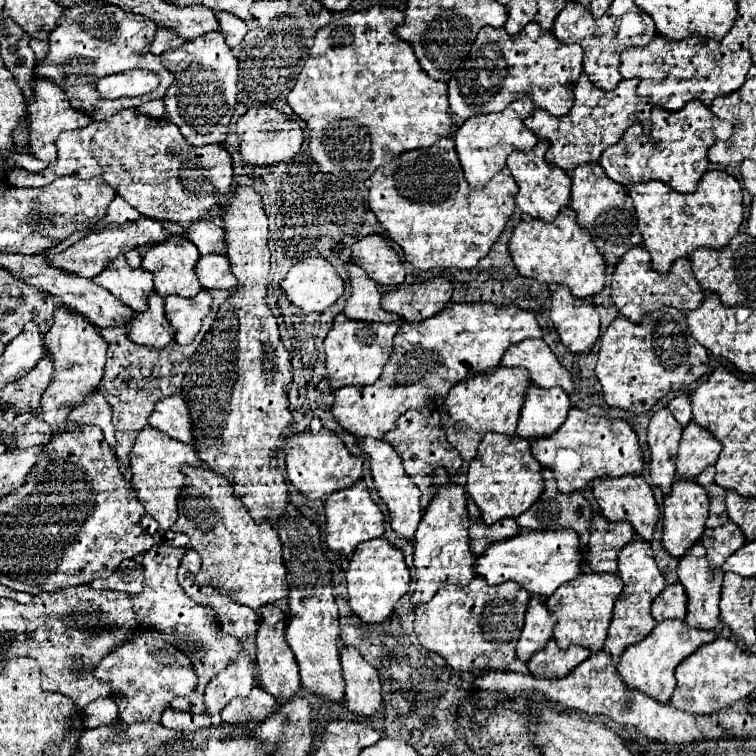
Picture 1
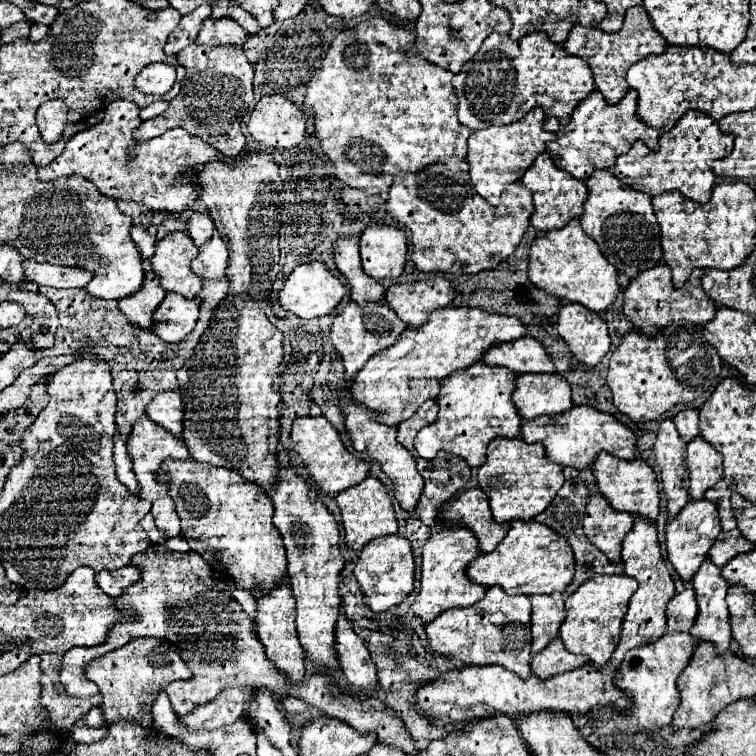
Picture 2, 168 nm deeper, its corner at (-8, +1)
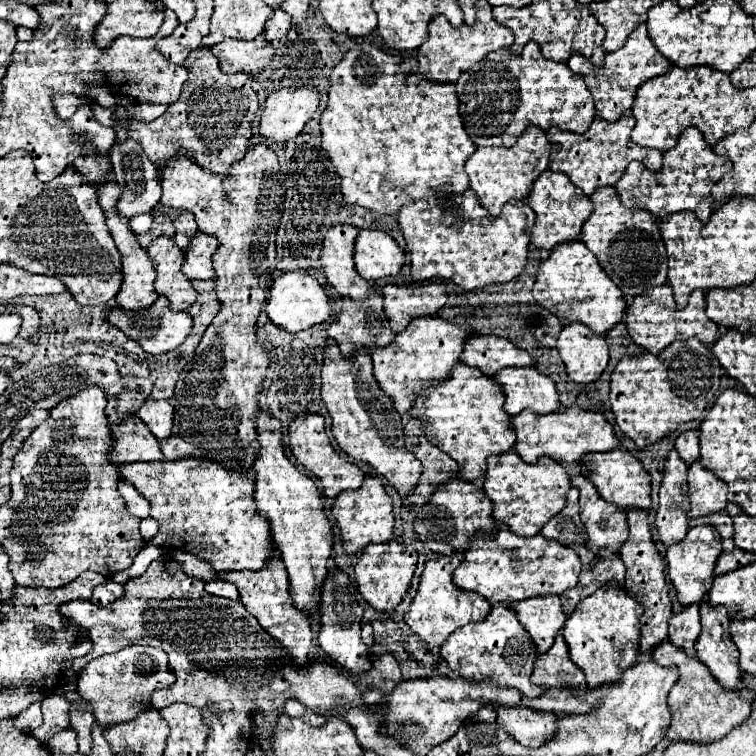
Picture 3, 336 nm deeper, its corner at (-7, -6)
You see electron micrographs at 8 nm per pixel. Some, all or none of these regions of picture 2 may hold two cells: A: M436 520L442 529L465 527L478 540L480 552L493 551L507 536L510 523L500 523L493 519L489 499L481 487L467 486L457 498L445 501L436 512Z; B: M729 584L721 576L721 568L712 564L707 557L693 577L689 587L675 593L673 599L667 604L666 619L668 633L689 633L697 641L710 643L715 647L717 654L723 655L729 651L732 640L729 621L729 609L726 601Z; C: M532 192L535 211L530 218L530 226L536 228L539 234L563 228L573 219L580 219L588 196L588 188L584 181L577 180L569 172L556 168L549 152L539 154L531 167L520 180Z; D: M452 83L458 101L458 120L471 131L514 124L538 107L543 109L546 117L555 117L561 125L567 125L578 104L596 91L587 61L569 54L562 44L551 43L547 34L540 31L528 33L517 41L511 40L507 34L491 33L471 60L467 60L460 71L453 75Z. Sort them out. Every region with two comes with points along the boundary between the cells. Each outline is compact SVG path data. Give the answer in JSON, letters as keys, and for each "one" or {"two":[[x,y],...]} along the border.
{"A":"one","B":{"two":[[689,586],[695,594],[697,613],[688,632]]},"C":"one","D":"one"}

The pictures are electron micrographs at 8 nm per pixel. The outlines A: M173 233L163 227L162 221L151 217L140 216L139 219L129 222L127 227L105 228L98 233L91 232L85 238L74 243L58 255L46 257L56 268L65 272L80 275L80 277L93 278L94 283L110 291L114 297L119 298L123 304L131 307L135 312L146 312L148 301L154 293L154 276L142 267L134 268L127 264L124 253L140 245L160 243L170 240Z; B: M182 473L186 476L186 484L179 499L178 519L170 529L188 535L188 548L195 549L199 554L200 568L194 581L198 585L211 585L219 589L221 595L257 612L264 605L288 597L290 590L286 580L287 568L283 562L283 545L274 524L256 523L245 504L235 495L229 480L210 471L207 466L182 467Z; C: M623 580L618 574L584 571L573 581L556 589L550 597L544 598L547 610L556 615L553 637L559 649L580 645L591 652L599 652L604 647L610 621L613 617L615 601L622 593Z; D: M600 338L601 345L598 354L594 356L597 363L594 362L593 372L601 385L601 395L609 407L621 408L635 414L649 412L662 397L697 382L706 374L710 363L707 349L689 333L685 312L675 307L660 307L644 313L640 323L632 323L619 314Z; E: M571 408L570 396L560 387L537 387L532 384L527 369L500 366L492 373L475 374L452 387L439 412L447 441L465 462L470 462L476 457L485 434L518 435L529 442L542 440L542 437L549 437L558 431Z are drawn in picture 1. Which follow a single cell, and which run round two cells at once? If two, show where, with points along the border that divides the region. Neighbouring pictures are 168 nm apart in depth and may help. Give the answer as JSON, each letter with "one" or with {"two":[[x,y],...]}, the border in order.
{"A":{"two":[[123,256],[118,255],[93,278]]},"B":"one","C":"one","D":"one","E":{"two":[[531,383],[528,386],[520,408],[515,429],[516,434]]}}

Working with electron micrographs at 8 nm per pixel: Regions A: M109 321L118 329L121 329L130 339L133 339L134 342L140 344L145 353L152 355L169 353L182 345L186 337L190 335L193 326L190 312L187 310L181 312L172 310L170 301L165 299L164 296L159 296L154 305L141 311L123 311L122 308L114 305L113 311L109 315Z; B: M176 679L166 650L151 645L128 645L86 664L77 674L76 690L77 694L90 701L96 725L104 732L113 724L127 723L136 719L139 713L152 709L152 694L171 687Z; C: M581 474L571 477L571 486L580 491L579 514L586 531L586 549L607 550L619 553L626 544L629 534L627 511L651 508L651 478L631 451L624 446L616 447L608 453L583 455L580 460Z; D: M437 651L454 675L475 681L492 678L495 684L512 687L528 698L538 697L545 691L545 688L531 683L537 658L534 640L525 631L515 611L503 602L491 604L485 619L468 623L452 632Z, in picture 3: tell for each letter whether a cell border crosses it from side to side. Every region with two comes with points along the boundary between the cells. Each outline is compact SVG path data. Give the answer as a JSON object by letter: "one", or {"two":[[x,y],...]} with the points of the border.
{"A":"one","B":"one","C":{"two":[[580,474],[592,483],[603,498],[626,512]]},"D":"one"}

